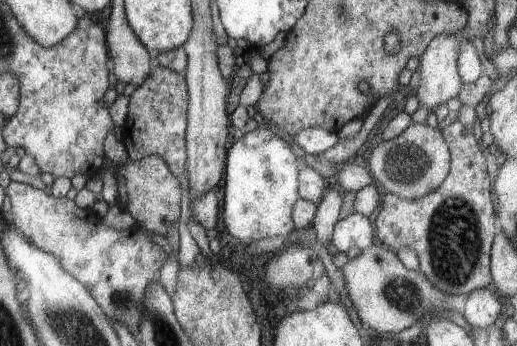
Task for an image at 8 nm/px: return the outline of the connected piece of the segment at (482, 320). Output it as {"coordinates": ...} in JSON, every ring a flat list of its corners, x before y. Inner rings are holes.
{"coordinates":[[482,287,471,290,465,301,462,316,472,328,486,328,493,324,500,314,498,294]]}

